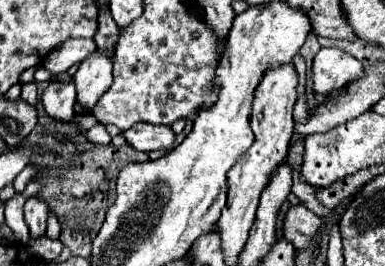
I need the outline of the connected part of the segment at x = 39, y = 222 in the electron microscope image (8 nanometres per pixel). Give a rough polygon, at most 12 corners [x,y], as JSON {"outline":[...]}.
{"outline":[[41,199],[25,201],[29,237],[39,239],[47,229],[47,207]]}

